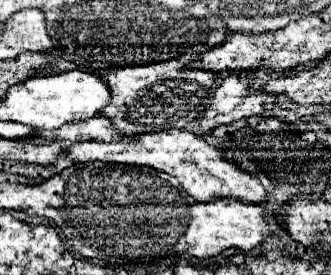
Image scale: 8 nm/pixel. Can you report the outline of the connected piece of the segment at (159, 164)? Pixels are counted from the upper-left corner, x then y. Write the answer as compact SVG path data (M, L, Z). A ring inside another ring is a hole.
M163 131L163 133L141 133L141 135L125 135L119 141L99 143L85 141L67 145L65 155L71 161L87 163L87 161L103 161L103 163L123 163L123 165L145 165L157 171L173 175L183 189L195 197L195 201L211 201L213 197L231 197L243 203L263 203L267 193L257 177L241 171L233 161L225 159L217 147L209 145L201 137L189 131Z

